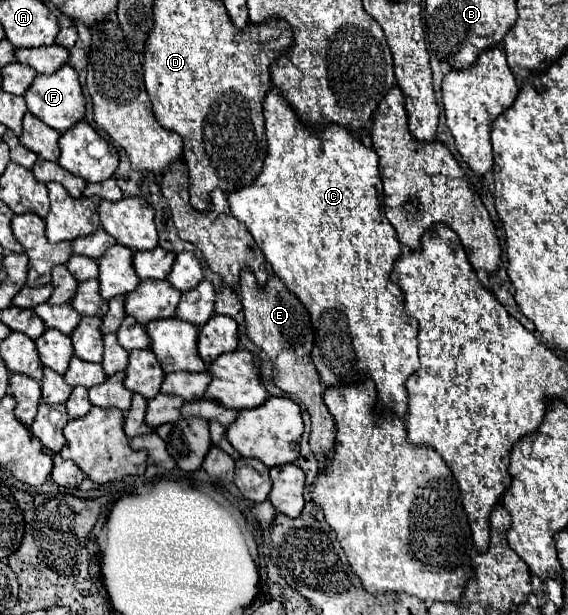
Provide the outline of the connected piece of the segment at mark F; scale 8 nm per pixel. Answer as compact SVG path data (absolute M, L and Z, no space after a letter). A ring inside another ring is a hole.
M63 65L53 75L37 75L33 85L25 93L25 101L27 101L29 111L37 119L41 119L43 123L47 123L49 127L61 133L85 117L85 97L79 85L79 75L71 65Z

